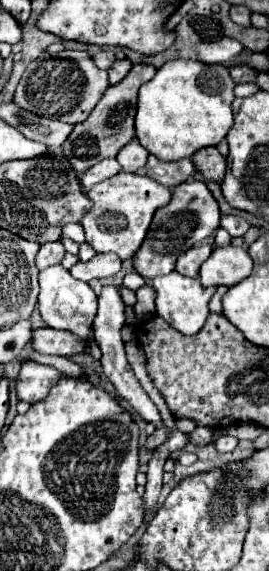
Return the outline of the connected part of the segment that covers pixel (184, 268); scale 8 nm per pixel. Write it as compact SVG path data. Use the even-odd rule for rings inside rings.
M200 244L200 246L192 246L190 250L186 250L184 254L178 256L176 262L176 272L194 278L198 276L198 270L202 266L202 262L212 254L212 246L210 244Z

